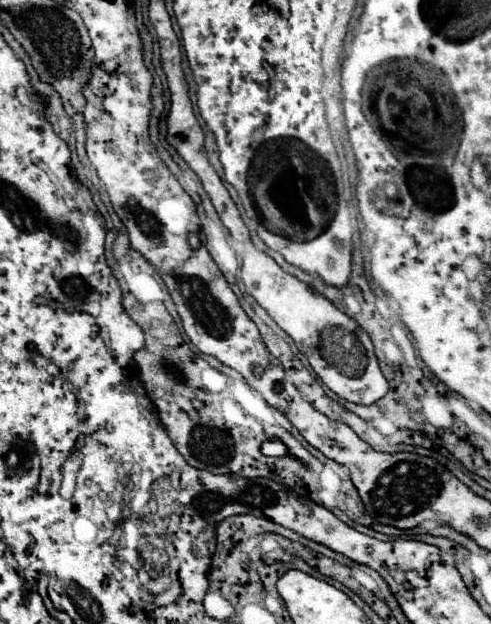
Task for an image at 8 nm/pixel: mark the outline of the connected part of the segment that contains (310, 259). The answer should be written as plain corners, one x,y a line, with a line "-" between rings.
336,215
336,219
330,221
328,229
324,233
320,233
316,239
312,241
292,241
286,237
260,237
270,249
278,251
286,263
302,269
304,273
314,273
318,275
326,285
332,287
346,287
350,281
350,267
352,267
352,230
357,225
357,219
350,219
348,215

